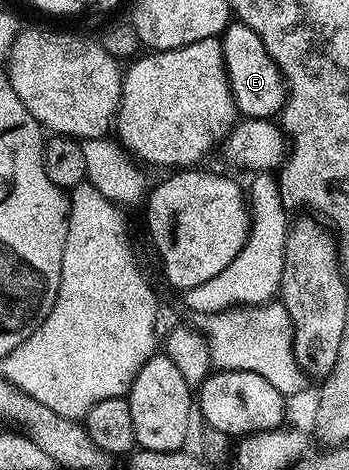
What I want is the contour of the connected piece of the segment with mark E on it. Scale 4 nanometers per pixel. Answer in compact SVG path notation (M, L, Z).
M234 21L222 32L220 38L226 75L230 79L234 106L238 108L239 116L273 120L286 103L286 85L276 61L272 61L268 49L264 49L261 37L252 33L248 25Z

